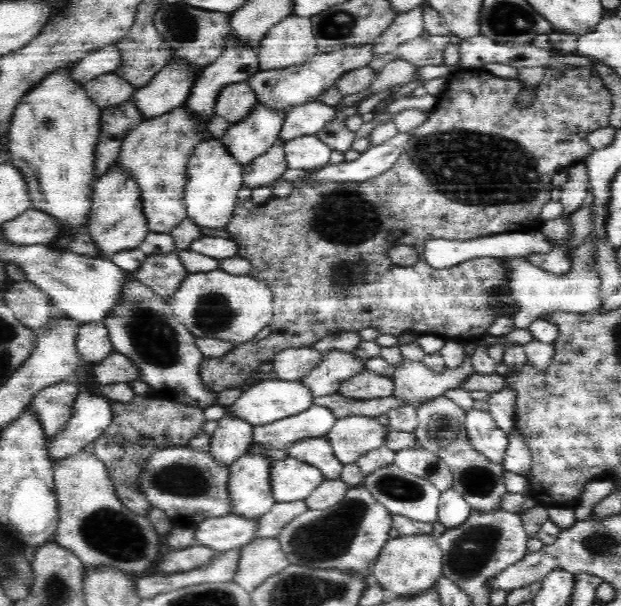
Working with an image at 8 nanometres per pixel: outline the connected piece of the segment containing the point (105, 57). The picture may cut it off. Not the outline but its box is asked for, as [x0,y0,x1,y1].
[68,44,121,86]

